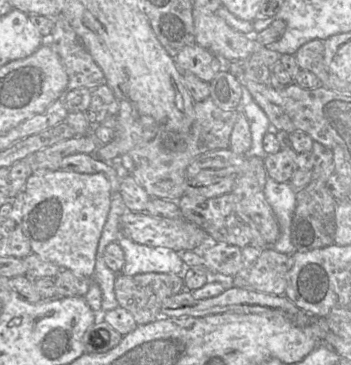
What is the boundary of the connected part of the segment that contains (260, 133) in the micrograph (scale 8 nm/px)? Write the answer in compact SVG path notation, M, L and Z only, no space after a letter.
M244 87L241 102L237 110L241 110L247 117L252 134L252 145L245 155L247 157L256 156L264 158L267 154L263 148L263 138L269 130L272 130L271 123L266 113Z

